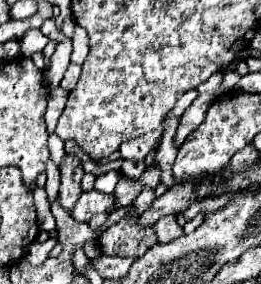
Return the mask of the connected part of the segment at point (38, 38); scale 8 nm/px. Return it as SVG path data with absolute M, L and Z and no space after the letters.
M28 30L20 40L20 54L28 58L34 52L42 52L46 44L48 44L48 38L40 30Z

